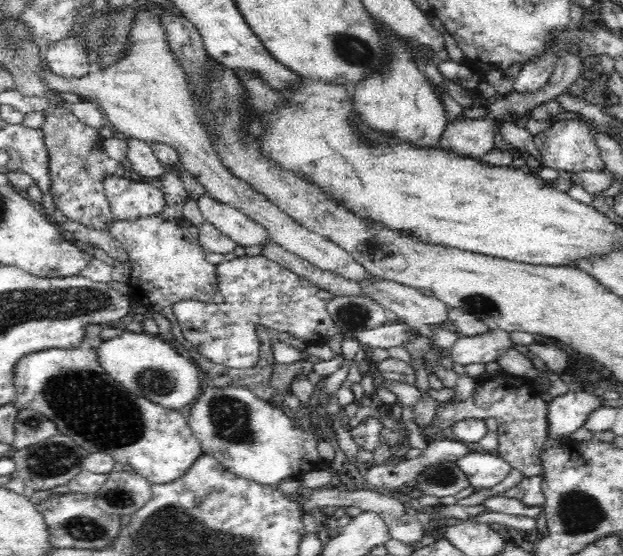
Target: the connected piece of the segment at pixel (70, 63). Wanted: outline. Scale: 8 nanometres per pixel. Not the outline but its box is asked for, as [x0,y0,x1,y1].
[42,38,91,79]

